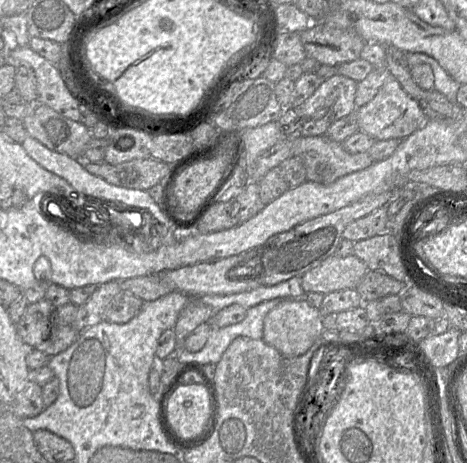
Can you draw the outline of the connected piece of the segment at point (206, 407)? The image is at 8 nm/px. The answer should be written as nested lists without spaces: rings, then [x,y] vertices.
[[[179,387],[168,402],[168,421],[183,440],[193,440],[207,429],[211,415],[211,398],[206,387]]]

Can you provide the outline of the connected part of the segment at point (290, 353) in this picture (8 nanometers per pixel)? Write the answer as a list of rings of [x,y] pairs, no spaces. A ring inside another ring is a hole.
[[[282,300],[269,311],[263,323],[263,341],[286,357],[298,357],[306,353],[321,336],[324,328],[319,310],[306,300]]]

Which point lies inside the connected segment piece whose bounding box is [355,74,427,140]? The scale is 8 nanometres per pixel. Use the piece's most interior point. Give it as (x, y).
(392, 113)

